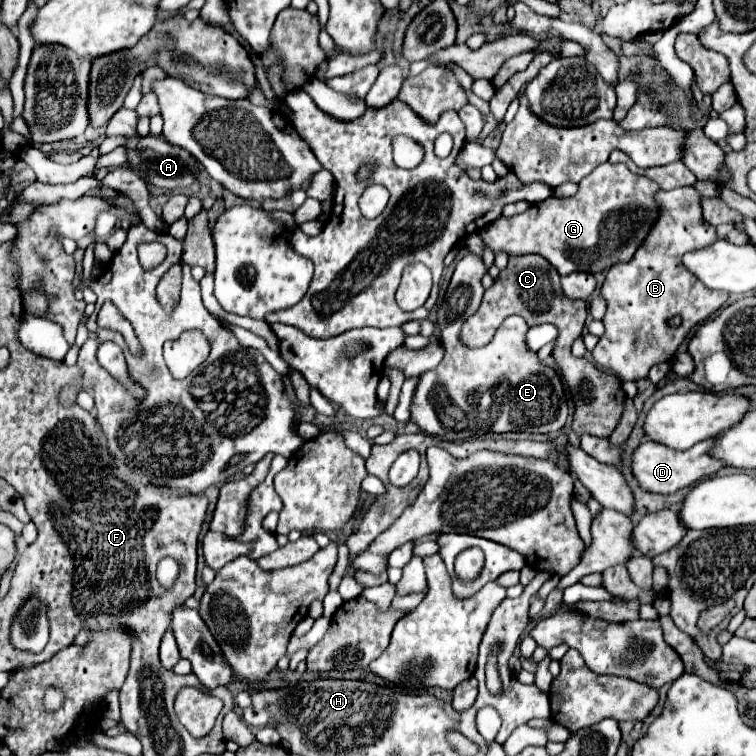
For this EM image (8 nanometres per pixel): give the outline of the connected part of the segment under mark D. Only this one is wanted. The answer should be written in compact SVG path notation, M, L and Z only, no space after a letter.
M712 439L700 441L700 443L696 443L694 447L690 447L686 451L672 451L672 449L666 449L660 443L644 441L634 449L630 469L632 469L632 475L636 477L638 485L644 491L668 495L668 493L674 493L678 489L692 487L700 479L704 479L704 477L708 477L708 475L712 475L712 473L716 473L718 469L724 467L722 463L716 463L716 459L712 459L708 455L708 447L712 447Z

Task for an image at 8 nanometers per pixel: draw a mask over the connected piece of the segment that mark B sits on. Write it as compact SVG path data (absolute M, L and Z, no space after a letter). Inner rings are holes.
M678 187L672 191L658 191L656 203L660 215L652 225L646 239L628 263L616 263L610 267L602 285L602 297L608 303L608 311L602 319L606 331L592 351L598 365L616 371L622 381L638 381L648 377L652 365L668 361L688 331L714 315L728 299L724 291L712 291L704 287L690 271L682 265L682 255L708 247L716 241L716 229L704 223L702 217L702 193L694 187ZM680 315L682 325L672 329L668 319Z

